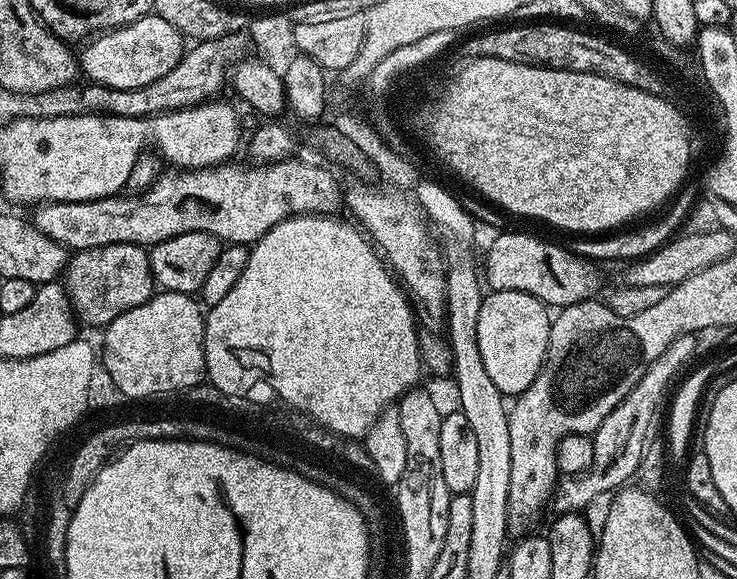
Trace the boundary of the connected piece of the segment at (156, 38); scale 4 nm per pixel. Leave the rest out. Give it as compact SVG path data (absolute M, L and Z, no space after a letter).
M149 14L121 28L99 33L78 52L78 68L93 84L110 86L114 90L134 90L170 74L185 54L186 40L171 19Z

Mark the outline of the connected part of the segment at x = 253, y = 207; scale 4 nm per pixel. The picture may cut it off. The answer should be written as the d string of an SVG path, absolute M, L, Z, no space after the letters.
M289 158L279 160L273 164L257 164L253 163L249 166L247 163L236 164L237 162L225 162L223 164L215 164L212 168L189 168L187 170L168 170L157 178L145 192L136 194L117 194L115 196L107 196L106 198L98 198L90 202L54 202L53 204L41 204L35 209L36 212L30 216L30 222L38 230L42 230L42 234L46 234L46 238L50 238L54 242L58 242L62 247L75 250L76 252L85 252L91 248L98 246L110 246L111 244L138 244L141 246L151 246L158 242L166 242L170 238L174 238L178 234L190 234L191 232L205 232L206 234L214 234L225 245L230 244L246 244L253 245L257 240L262 239L266 233L274 226L278 226L278 222L289 220L291 216L326 216L336 214L342 208L342 188L336 185L336 180L324 168L319 168L316 164L307 164L304 160L296 160L297 158Z

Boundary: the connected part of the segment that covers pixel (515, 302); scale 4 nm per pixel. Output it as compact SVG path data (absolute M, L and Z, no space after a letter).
M489 291L478 314L478 350L482 350L482 366L490 374L494 386L505 397L515 398L525 392L544 365L550 338L549 309L538 298L525 292Z

